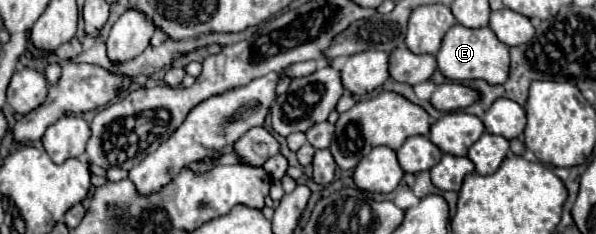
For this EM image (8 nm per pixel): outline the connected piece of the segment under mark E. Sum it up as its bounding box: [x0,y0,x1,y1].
[436,24,510,84]

